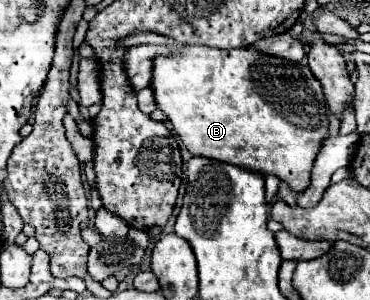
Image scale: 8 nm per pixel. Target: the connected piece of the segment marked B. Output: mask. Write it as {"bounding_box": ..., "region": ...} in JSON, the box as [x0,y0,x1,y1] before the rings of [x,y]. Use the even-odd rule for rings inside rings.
{"bounding_box":[150,45,328,193],"region":[[[178,45],[176,53],[172,57],[156,57],[154,61],[154,77],[150,81],[150,85],[154,87],[154,97],[156,97],[156,105],[160,111],[164,111],[170,119],[170,123],[174,125],[174,131],[180,135],[180,139],[184,141],[184,145],[188,147],[188,151],[196,157],[208,157],[208,159],[216,159],[222,163],[230,163],[260,175],[276,175],[280,181],[288,183],[292,191],[302,193],[308,185],[310,185],[310,173],[316,161],[316,155],[322,147],[322,141],[328,137],[328,119],[326,119],[326,99],[320,87],[320,81],[312,75],[310,67],[306,63],[294,63],[294,61],[286,61],[286,59],[278,59],[278,57],[270,57],[270,55],[262,55],[252,47],[246,49],[212,49],[212,47],[196,47],[196,45]]]}

